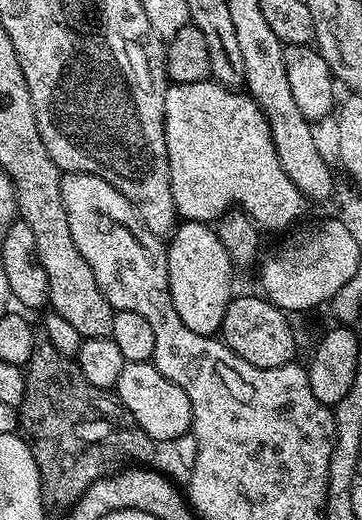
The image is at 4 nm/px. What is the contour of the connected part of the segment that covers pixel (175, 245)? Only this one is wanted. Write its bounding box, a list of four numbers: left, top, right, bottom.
[165,222,236,337]

